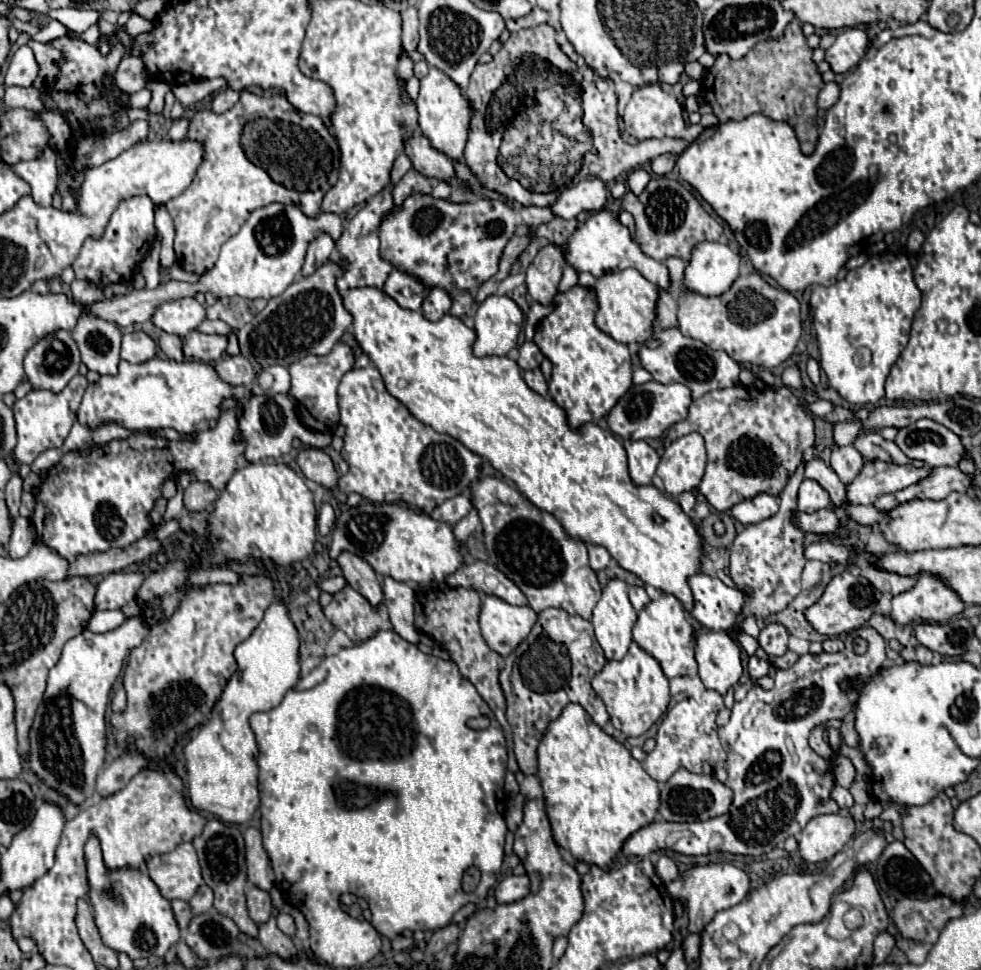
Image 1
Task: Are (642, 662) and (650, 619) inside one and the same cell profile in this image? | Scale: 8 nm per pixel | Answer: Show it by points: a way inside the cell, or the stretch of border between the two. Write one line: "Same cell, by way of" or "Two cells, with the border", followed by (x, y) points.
Two cells, with the border (633, 642), (636, 642), (646, 653), (649, 653), (658, 661), (664, 675), (669, 680)

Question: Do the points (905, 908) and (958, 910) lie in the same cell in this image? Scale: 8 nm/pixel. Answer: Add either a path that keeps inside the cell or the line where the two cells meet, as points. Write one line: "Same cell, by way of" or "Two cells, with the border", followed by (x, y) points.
Same cell, by way of (931, 906)

